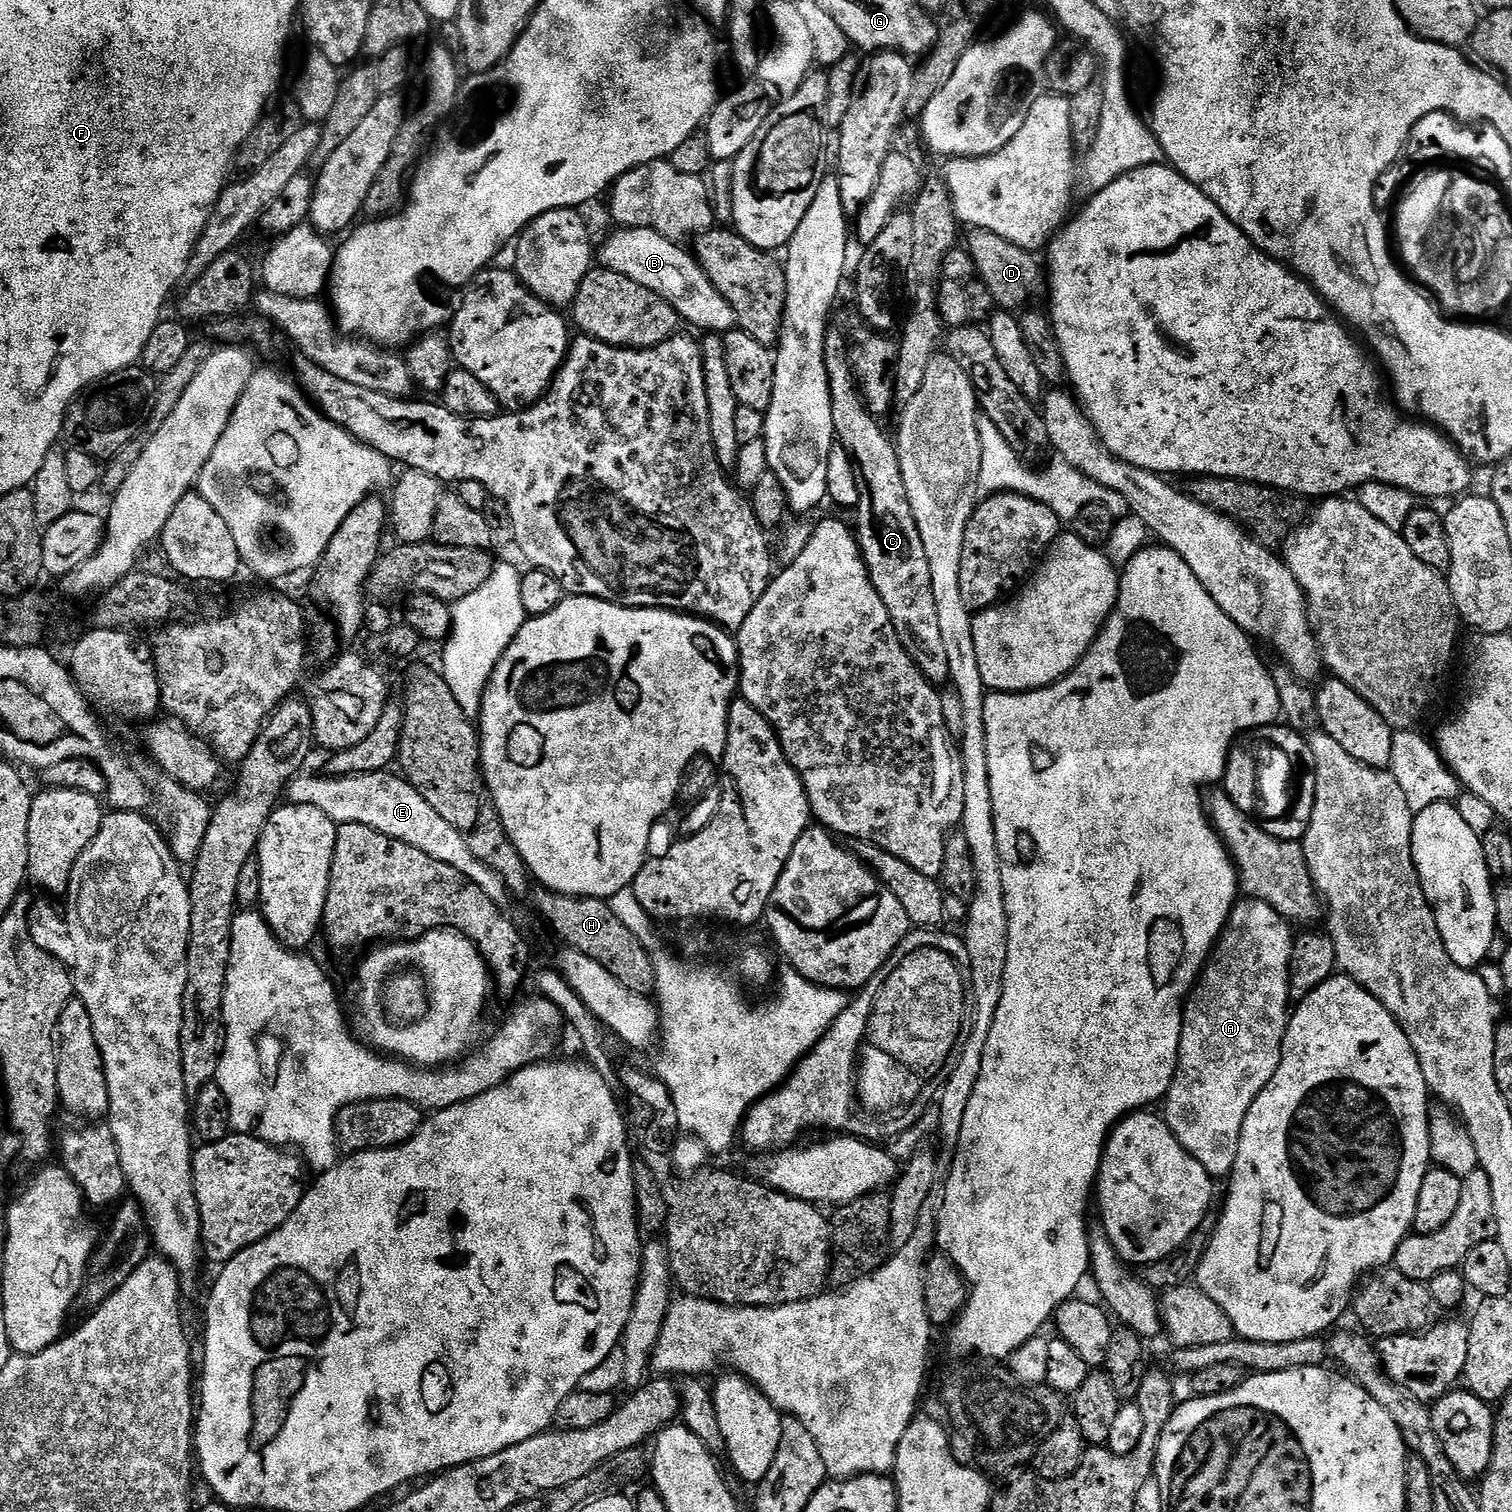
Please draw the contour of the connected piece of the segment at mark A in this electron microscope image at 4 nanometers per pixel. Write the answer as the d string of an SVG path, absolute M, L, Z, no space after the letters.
M1241 899L1230 914L1224 935L1216 941L1210 963L1184 1001L1180 1061L1168 1095L1162 1101L1162 1115L1174 1138L1178 1138L1184 1149L1206 1166L1213 1178L1231 1177L1246 1114L1254 1098L1262 1094L1280 1065L1282 1042L1290 1015L1288 967L1293 939L1293 925L1284 920L1277 910L1264 901Z

